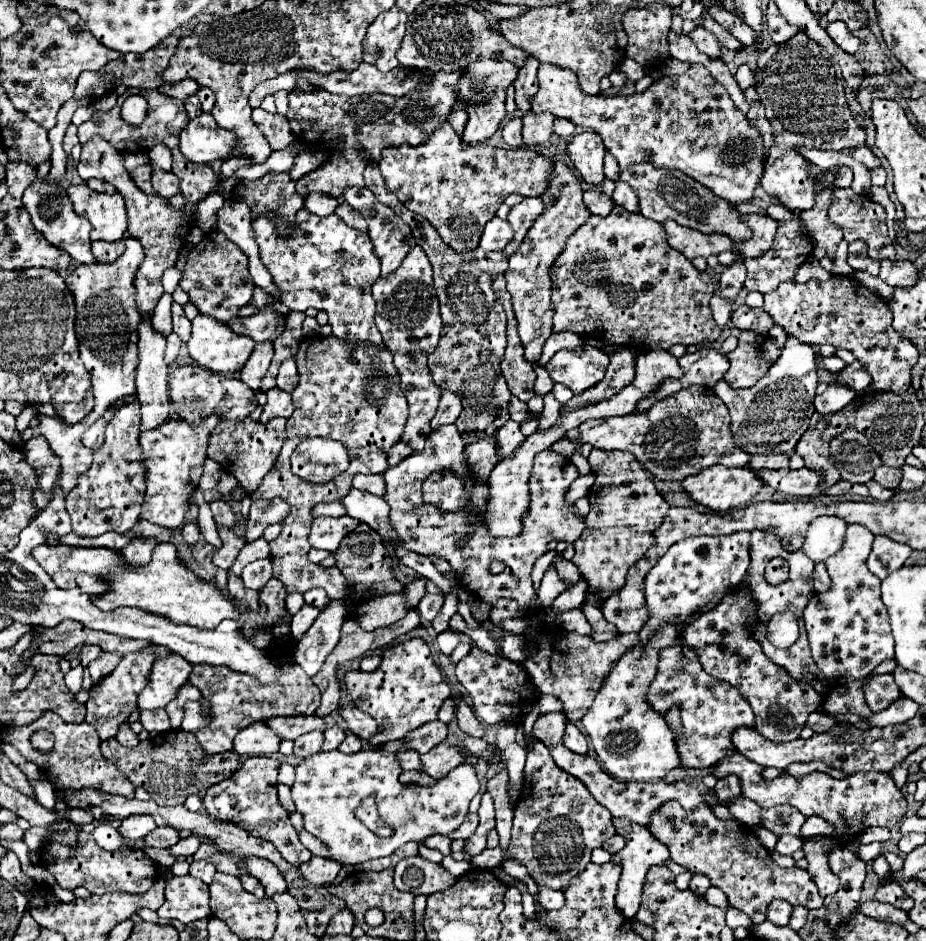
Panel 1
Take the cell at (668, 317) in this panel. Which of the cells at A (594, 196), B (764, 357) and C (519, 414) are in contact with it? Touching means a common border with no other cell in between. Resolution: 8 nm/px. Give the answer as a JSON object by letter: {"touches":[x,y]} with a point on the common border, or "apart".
{"A":{"touches":[604,215]},"B":"apart","C":"apart"}

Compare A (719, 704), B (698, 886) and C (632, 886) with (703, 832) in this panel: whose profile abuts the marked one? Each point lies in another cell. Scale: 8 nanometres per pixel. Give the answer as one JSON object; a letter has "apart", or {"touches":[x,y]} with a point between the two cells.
{"A":"apart","B":{"touches":[706,876]},"C":{"touches":[660,841]}}

